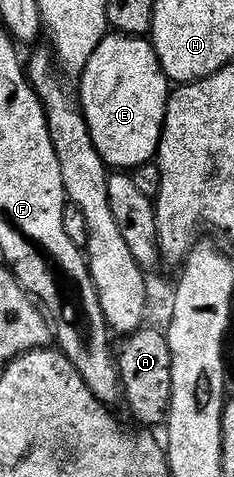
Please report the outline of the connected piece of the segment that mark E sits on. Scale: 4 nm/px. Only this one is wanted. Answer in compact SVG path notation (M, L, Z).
M111 31L102 37L96 50L92 50L92 58L88 58L77 80L76 95L86 119L86 125L90 128L92 146L96 146L104 163L114 170L133 170L137 164L154 160L164 122L168 81L166 75L162 73L162 67L149 39L141 36L127 36L125 32Z

